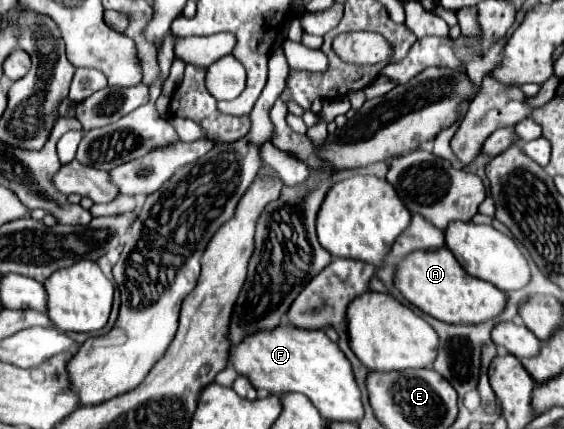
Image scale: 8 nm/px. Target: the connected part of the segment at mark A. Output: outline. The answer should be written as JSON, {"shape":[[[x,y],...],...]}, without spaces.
{"shape":[[[439,248],[437,252],[413,252],[405,256],[399,264],[395,286],[407,302],[447,324],[481,324],[497,318],[507,306],[507,296],[499,288],[467,274],[447,248]]]}

